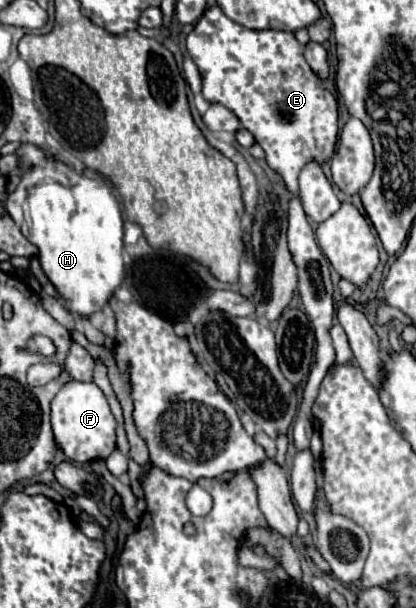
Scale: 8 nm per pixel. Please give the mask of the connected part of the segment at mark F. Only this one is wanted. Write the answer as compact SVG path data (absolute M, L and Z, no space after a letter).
M66 382L52 400L52 432L56 444L64 454L78 462L88 464L94 460L104 460L116 450L116 420L110 412L110 406L96 384Z

